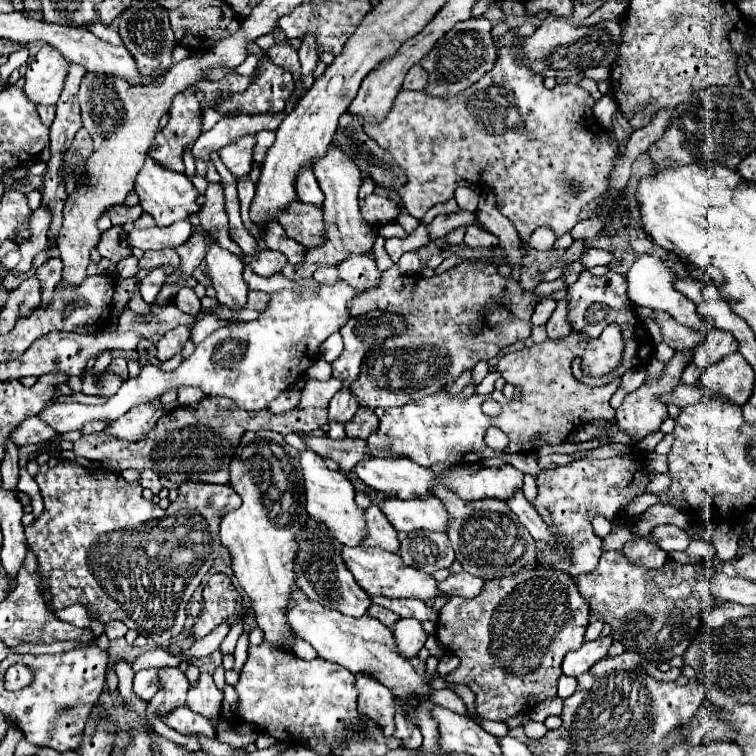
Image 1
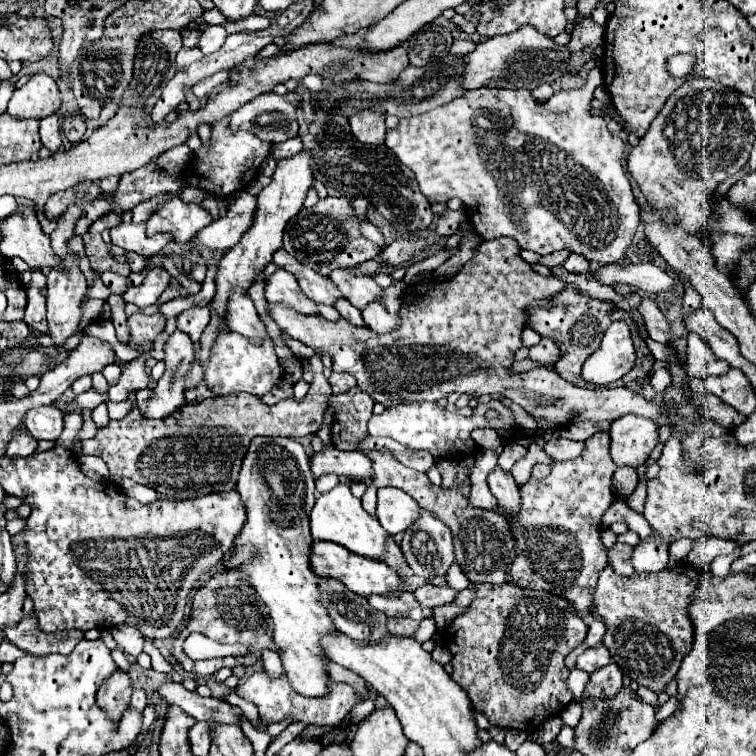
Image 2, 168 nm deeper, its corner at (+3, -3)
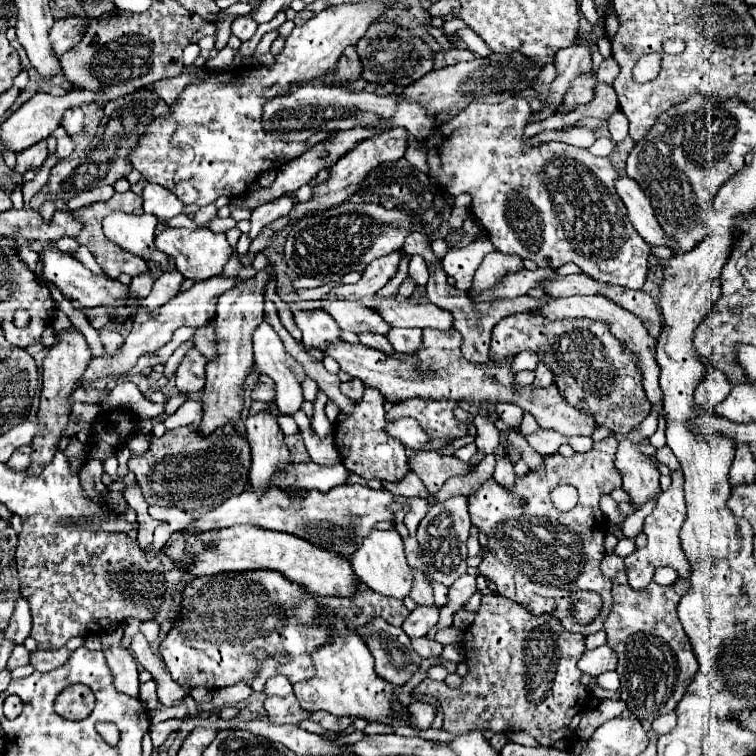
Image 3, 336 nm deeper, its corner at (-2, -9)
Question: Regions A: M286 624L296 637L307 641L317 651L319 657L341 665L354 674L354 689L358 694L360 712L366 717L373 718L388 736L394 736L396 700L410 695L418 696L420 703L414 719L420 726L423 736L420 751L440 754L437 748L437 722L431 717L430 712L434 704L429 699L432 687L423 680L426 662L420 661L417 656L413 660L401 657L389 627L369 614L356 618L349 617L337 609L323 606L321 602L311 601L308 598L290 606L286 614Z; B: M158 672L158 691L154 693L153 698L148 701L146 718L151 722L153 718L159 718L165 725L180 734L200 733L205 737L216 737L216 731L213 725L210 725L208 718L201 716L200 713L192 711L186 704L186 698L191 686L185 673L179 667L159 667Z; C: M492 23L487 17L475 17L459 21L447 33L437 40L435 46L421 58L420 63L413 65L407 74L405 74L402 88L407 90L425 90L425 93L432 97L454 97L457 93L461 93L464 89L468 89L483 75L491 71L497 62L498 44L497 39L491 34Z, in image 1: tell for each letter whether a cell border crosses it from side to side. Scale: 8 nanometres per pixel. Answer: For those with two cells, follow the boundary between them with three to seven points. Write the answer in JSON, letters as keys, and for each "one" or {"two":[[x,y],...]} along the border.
{"A":{"two":[[354,674],[357,672],[372,672],[393,692],[396,699]]},"B":{"two":[[185,704],[175,705],[157,716]]},"C":{"two":[[420,63],[428,75],[428,82],[424,89]]}}

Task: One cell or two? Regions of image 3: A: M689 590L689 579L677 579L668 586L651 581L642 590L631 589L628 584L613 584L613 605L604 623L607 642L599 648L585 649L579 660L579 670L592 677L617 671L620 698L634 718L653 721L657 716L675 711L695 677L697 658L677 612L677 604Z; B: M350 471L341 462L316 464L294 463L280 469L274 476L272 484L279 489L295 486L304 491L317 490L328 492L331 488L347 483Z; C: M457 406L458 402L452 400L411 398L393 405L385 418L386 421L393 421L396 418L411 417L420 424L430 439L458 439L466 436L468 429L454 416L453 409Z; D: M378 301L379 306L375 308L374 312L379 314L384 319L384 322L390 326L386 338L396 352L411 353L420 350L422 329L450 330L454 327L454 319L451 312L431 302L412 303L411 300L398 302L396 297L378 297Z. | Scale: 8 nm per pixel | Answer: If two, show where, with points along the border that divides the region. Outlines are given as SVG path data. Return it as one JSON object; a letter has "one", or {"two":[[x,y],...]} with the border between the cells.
{"A":{"two":[[605,643],[616,654],[616,670]]},"B":"one","C":"one","D":{"two":[[390,327],[418,327],[421,329]]}}

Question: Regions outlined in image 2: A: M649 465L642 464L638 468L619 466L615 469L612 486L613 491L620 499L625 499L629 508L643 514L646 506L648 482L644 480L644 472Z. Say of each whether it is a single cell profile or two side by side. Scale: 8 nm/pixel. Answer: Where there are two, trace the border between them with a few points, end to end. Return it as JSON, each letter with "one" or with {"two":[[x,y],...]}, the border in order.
{"A":{"two":[[636,469],[638,478],[635,488],[624,498]]}}

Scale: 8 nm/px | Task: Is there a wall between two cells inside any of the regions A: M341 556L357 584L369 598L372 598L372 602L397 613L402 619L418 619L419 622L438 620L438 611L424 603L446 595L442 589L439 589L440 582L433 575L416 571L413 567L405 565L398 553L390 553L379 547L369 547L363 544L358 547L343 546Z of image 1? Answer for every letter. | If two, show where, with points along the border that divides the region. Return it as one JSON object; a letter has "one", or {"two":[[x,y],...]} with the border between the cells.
{"A":{"two":[[372,598],[375,595],[382,595],[389,598],[416,598],[424,601]]}}

